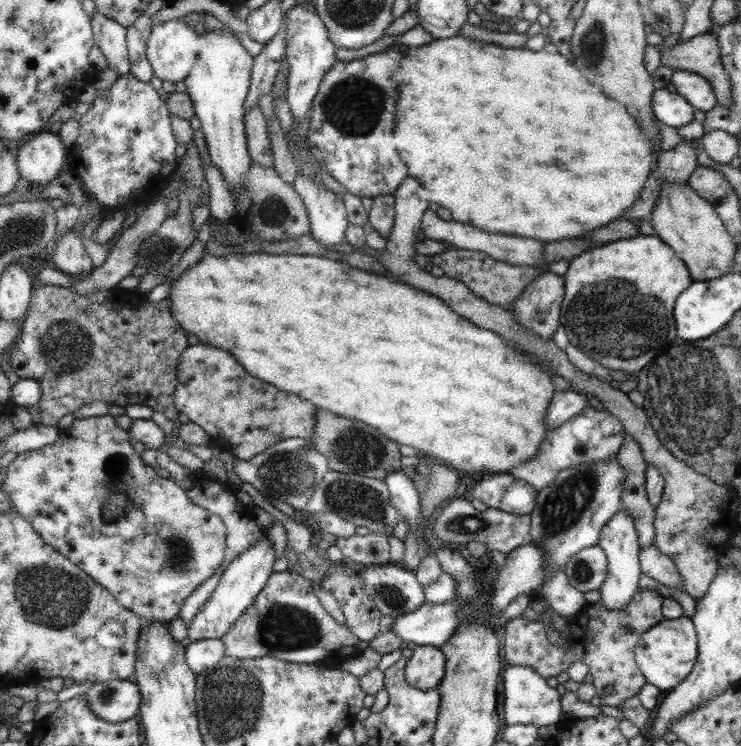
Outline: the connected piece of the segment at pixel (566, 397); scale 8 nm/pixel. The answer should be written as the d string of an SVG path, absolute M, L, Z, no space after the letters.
M559 391L552 394L549 402L545 427L549 430L562 426L569 418L579 414L583 408L589 408L586 398L575 391Z

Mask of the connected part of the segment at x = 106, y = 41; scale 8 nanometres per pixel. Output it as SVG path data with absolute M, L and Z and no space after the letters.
M93 12L93 42L105 57L107 68L115 71L118 77L129 73L128 52L126 49L126 27Z

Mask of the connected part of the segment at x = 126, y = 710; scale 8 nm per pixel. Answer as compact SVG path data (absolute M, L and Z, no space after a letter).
M131 679L95 682L91 683L89 691L81 693L77 690L75 693L88 702L97 718L110 723L120 723L133 718L142 701L139 688Z

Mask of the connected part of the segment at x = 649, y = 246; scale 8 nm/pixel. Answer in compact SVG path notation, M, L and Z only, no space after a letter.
M637 234L593 247L569 260L564 278L561 326L568 343L608 370L632 374L643 369L675 338L673 302L691 284L688 267L675 251L654 235Z

